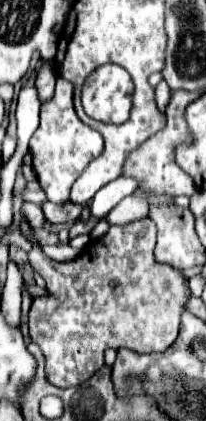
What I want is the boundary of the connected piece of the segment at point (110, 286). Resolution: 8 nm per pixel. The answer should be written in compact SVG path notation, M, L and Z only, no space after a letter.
M20 215L20 231L32 245L28 259L34 271L42 275L48 291L52 293L50 297L34 299L30 309L30 337L40 345L46 357L46 377L52 385L66 389L88 381L90 375L104 365L104 351L108 347L128 347L136 353L152 353L164 351L176 341L180 313L186 307L186 289L178 271L154 261L156 227L152 219L140 219L128 225L112 225L102 239L90 241L80 259L74 263L58 263L46 257L40 245L32 239L32 227L24 215Z

